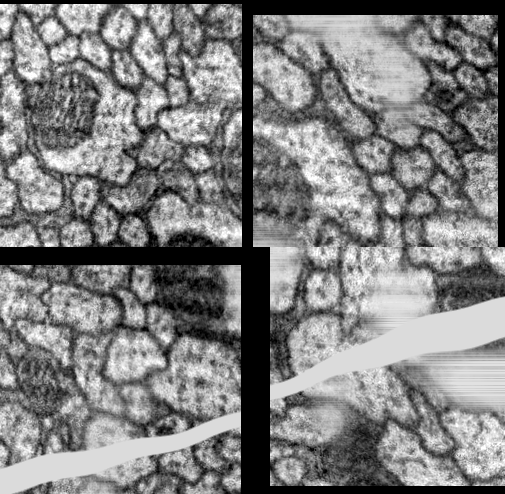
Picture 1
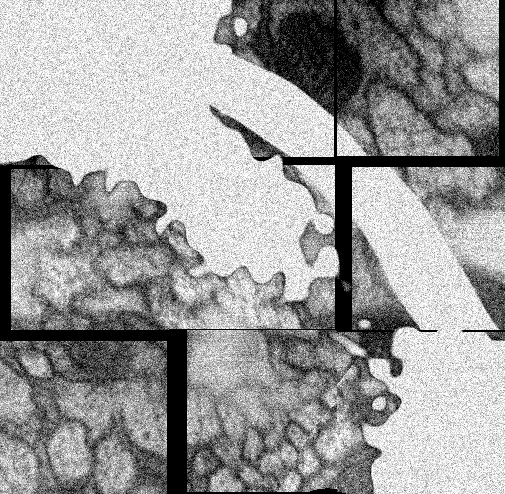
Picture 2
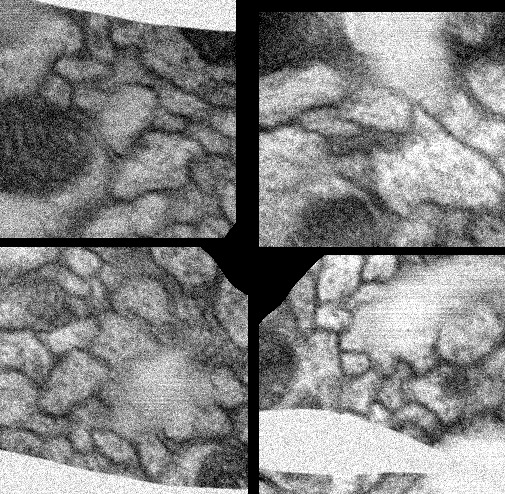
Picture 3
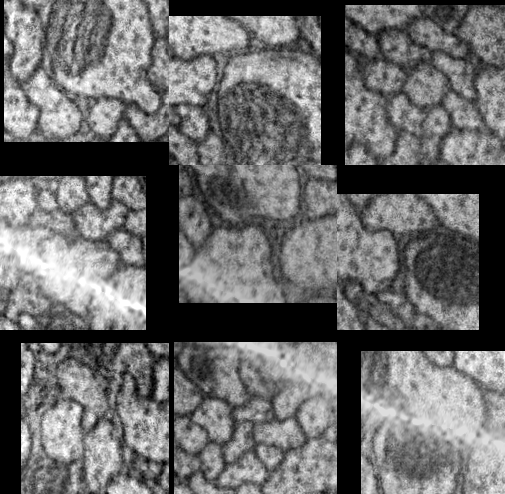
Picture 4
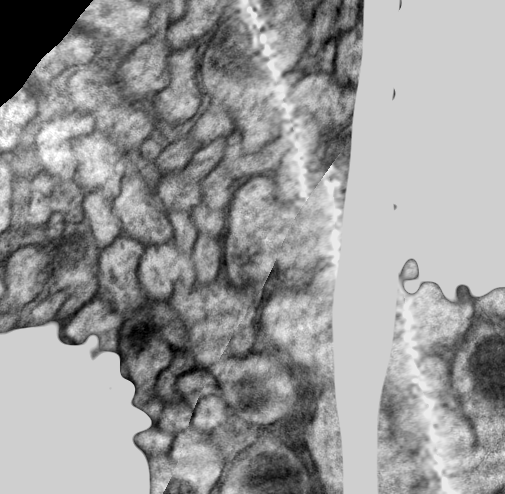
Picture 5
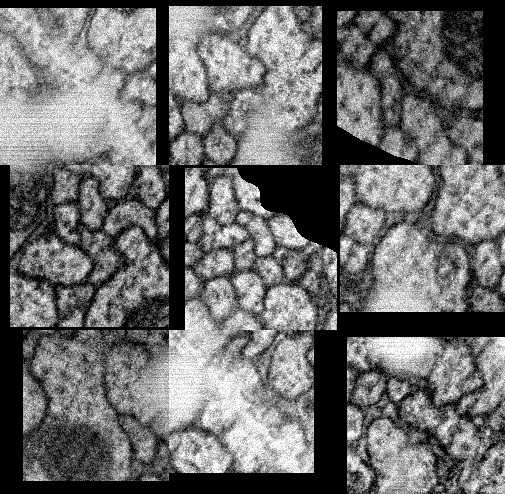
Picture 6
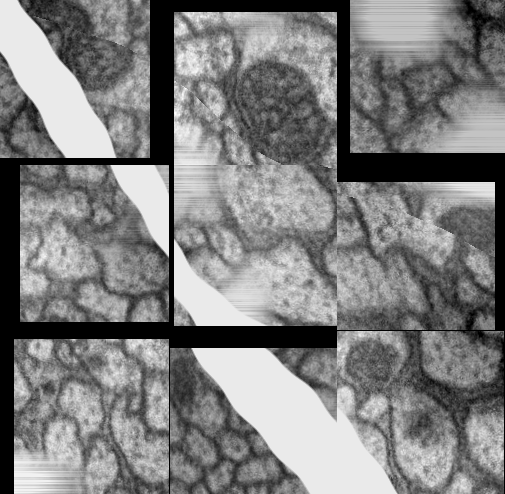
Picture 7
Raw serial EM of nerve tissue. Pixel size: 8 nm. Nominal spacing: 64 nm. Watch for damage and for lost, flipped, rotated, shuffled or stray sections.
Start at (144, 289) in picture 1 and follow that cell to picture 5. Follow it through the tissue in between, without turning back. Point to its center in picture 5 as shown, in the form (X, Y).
(212, 224)

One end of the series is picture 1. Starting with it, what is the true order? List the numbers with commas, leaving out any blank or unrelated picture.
1, 2, 3, 4, 5, 6, 7

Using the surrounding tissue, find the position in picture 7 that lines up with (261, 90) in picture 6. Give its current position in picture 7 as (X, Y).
(391, 141)

